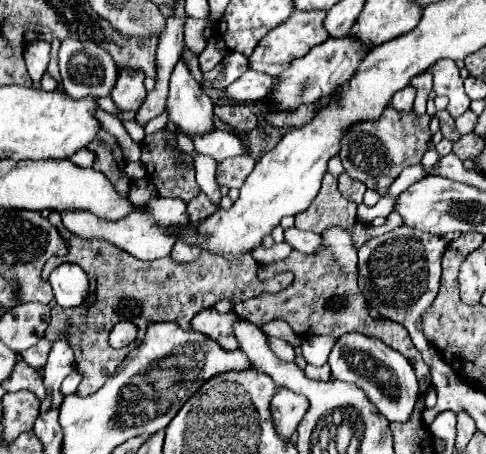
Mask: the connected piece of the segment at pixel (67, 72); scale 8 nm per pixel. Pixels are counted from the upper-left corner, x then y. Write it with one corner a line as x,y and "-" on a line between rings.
64,39
58,49
58,65
60,65
60,77
64,83
66,93
72,99
80,97
108,97
112,91
112,85
116,83
118,67
114,59
100,49
100,45
92,45
92,41
78,41
78,39

